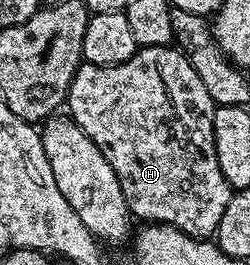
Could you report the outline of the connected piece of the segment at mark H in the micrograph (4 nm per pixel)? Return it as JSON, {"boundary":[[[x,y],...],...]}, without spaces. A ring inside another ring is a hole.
{"boundary":[[[171,45],[141,47],[129,61],[112,67],[80,63],[65,104],[70,118],[101,149],[105,161],[113,165],[113,173],[121,181],[121,193],[125,193],[127,207],[136,220],[164,223],[189,237],[205,240],[214,236],[221,213],[225,213],[225,205],[229,205],[233,194],[221,165],[217,165],[213,137],[216,106],[186,54]]]}

